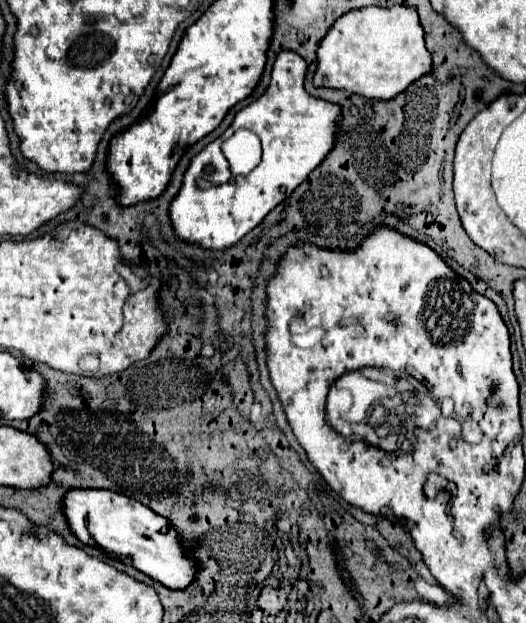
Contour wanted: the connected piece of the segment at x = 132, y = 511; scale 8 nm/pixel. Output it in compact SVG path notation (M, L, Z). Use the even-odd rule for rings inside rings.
M71 488L63 494L61 500L63 516L69 530L83 542L95 542L101 546L113 560L135 566L143 574L161 582L167 588L185 588L195 578L193 558L183 554L179 536L169 526L167 518L155 514L151 508L141 502L127 498L113 490L93 490L93 488Z

